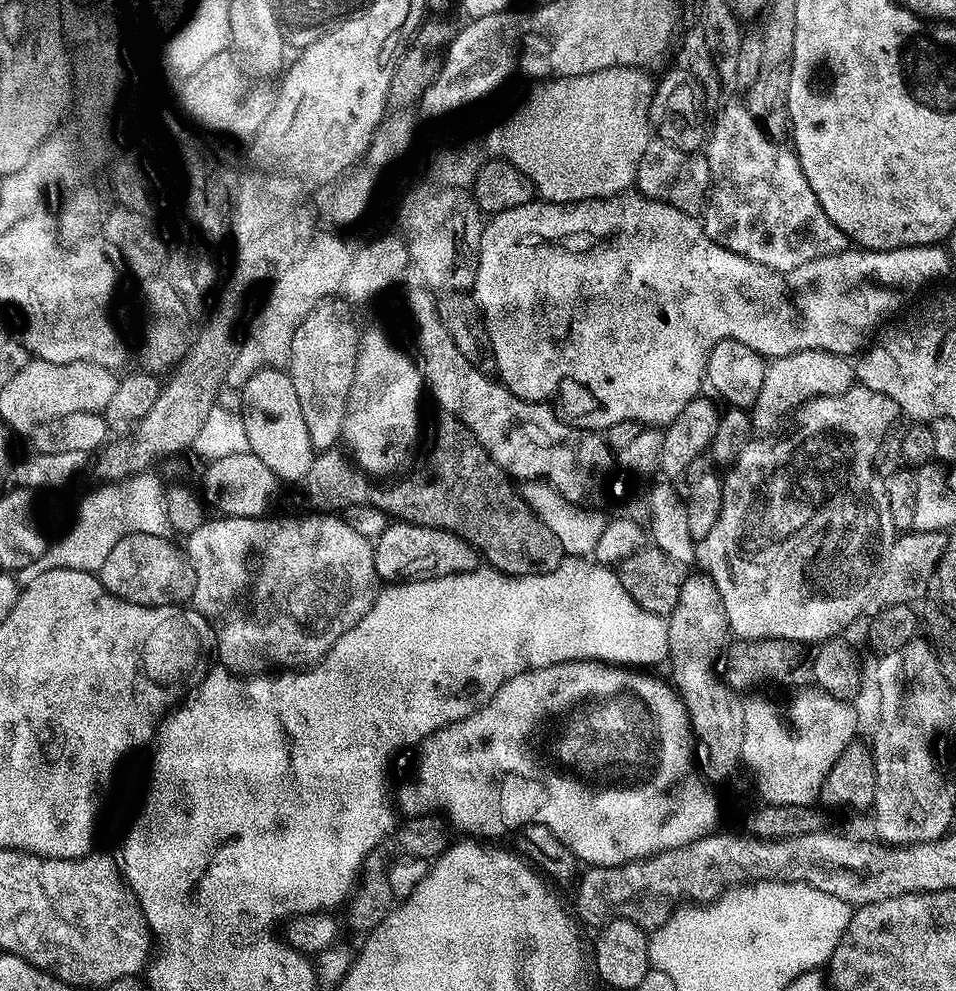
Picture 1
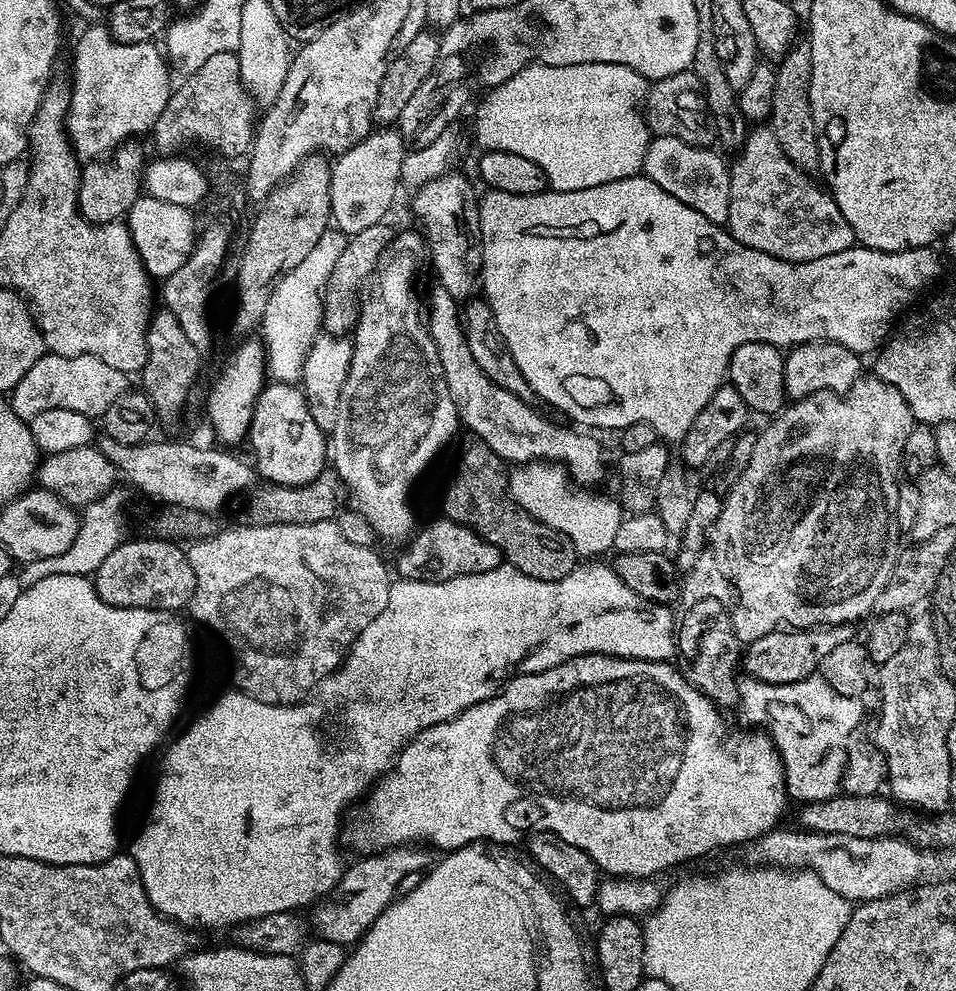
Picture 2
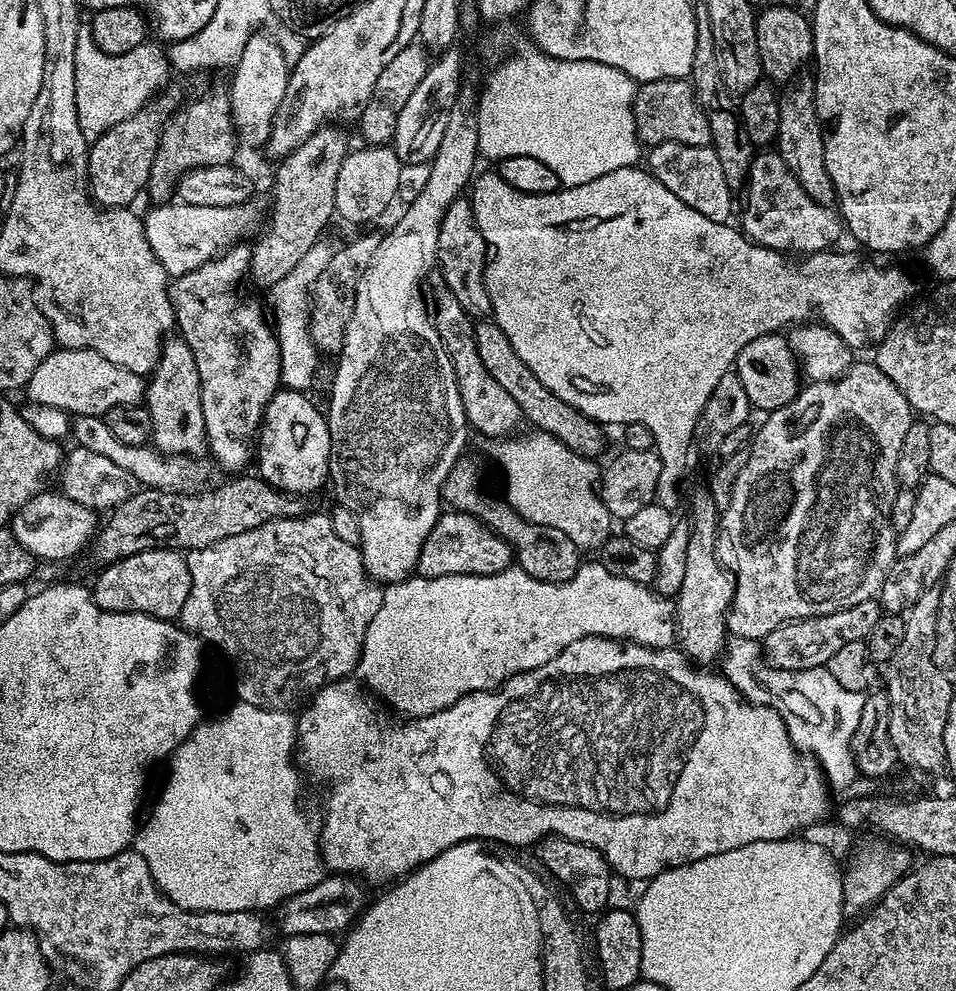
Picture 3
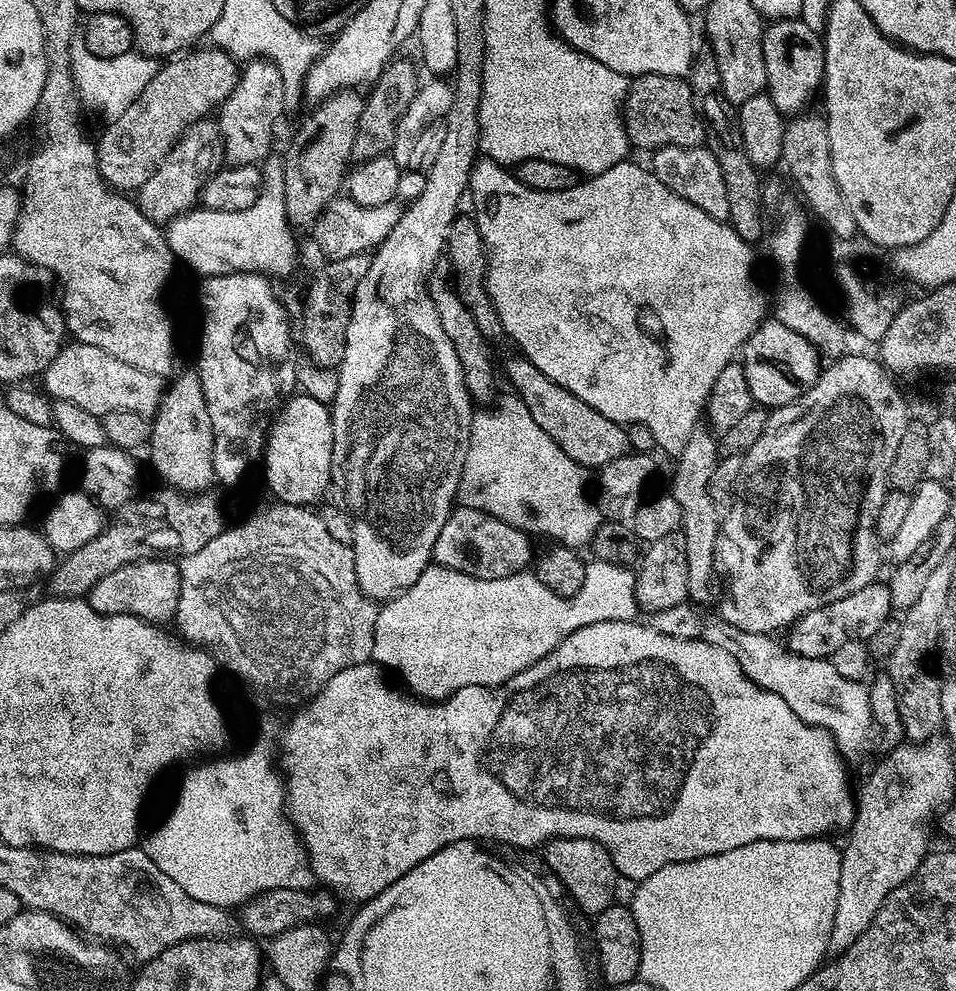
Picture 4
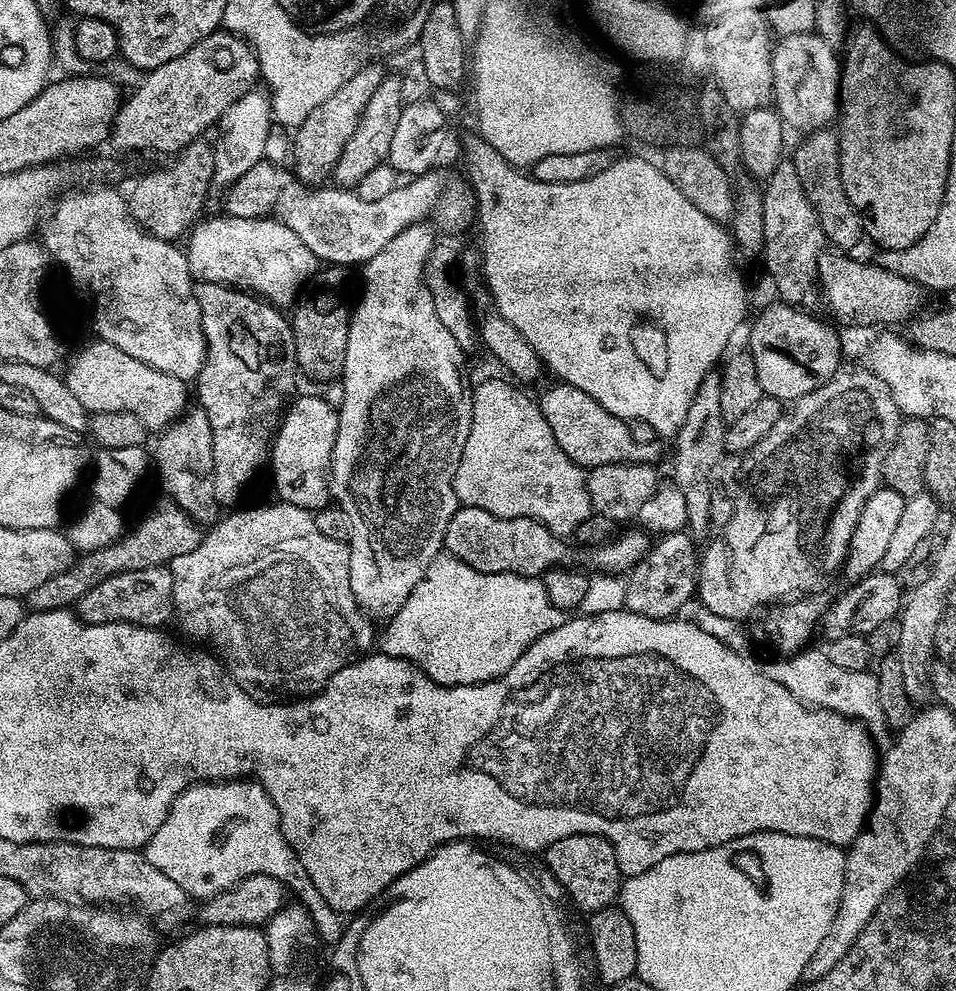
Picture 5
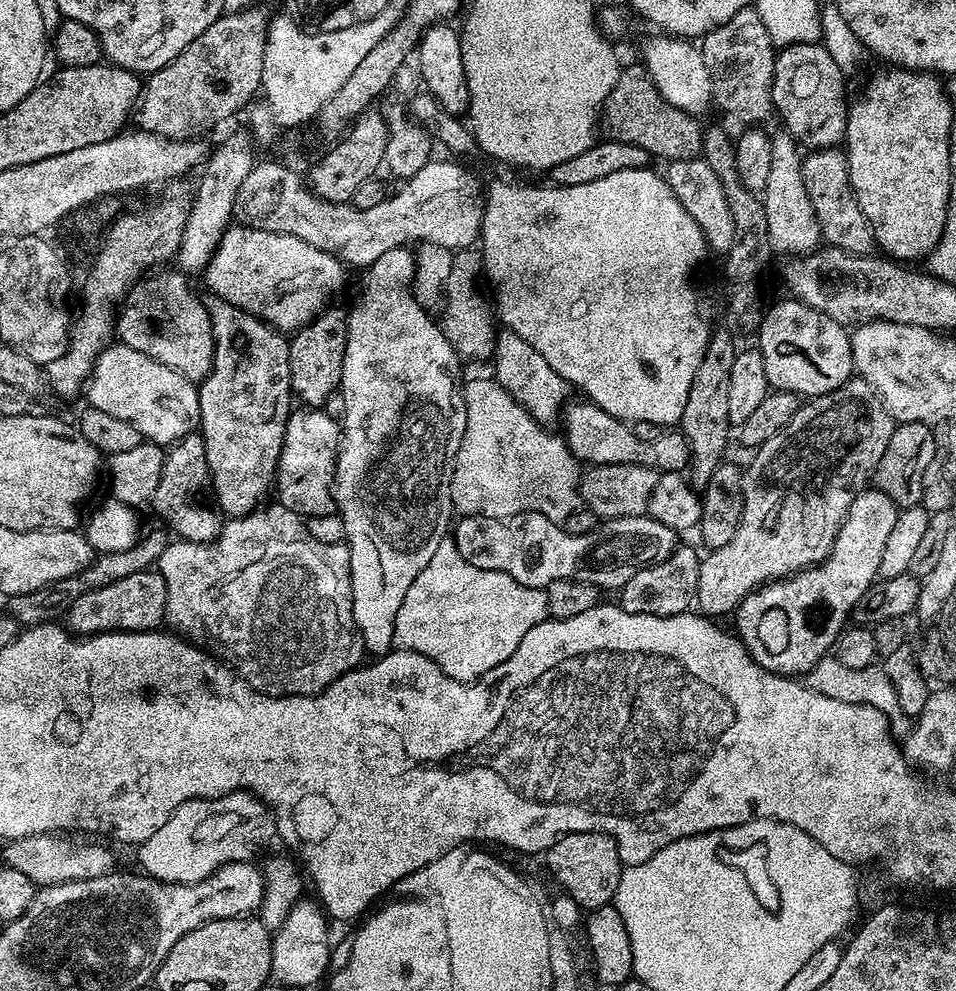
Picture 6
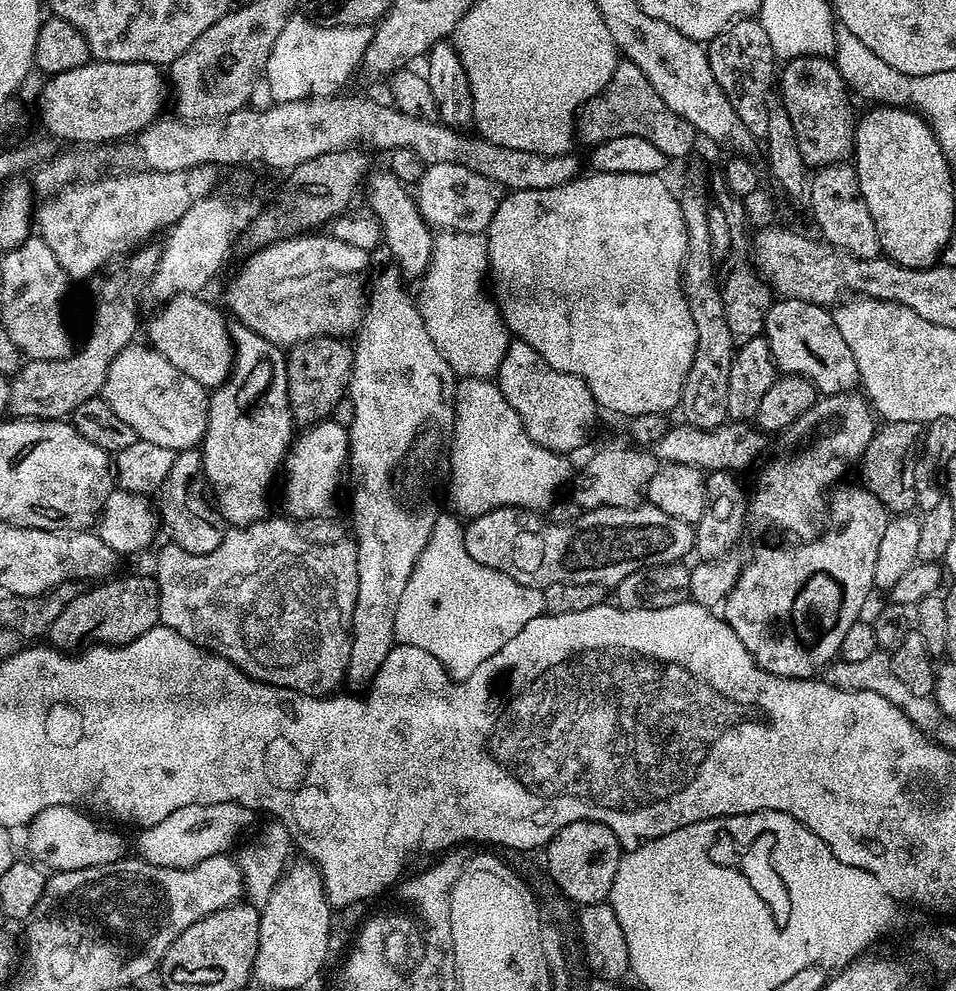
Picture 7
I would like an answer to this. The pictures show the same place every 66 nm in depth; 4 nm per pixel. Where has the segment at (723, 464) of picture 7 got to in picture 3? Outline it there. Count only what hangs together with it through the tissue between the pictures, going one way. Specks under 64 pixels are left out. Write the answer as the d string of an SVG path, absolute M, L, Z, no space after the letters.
M481 319L475 325L475 330L476 353L478 358L482 358L482 366L486 366L490 378L494 378L494 382L498 382L498 386L502 386L502 390L506 390L506 394L510 394L510 398L518 402L521 417L527 423L529 420L535 431L558 438L558 442L562 442L579 456L599 457L599 452L604 448L605 429L595 420L586 418L586 414L582 414L574 406L562 402L558 394L550 394L550 390L546 390L546 386L542 386L542 382L538 382L534 374L530 374L530 366L526 366L526 362L522 362L522 358L514 354L514 346L510 346L506 334L498 327L495 319Z

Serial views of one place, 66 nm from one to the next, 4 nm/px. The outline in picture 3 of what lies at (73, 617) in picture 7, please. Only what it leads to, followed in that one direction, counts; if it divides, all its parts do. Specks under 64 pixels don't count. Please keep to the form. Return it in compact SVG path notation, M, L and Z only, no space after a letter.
M151 548L150 550L142 550L138 554L130 554L130 558L122 558L121 560L116 560L112 564L107 565L103 569L104 572L96 580L96 585L91 585L90 591L93 598L96 600L96 605L102 610L107 612L141 612L147 616L153 616L159 620L171 620L175 621L180 615L182 606L186 606L186 598L190 594L190 570L188 569L188 558L183 551L174 548Z

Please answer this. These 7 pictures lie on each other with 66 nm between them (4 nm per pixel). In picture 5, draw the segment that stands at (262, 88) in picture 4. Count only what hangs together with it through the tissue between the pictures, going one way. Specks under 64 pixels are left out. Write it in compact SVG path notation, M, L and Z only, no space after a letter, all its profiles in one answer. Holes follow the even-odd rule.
M253 90L242 94L226 114L222 114L218 125L220 137L214 140L212 153L214 154L214 172L212 183L217 189L224 190L242 174L253 169L264 159L263 150L267 135L270 133L274 121L272 117L272 101L267 91ZM220 187L220 188L219 188Z

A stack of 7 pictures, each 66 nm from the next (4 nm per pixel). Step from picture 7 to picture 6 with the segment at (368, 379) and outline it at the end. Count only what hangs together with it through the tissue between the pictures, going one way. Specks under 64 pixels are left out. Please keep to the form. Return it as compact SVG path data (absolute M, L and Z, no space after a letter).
M401 246L388 250L377 261L366 268L363 273L364 289L360 292L360 305L353 312L347 313L348 337L346 338L346 358L342 364L342 378L339 392L346 398L346 416L342 421L340 433L340 452L336 456L336 482L332 485L332 495L336 497L336 512L346 522L346 541L350 550L350 578L352 579L352 622L355 631L360 632L360 640L369 652L369 657L379 658L393 651L394 618L398 618L398 609L402 607L402 598L406 598L406 590L410 590L414 578L426 570L426 562L434 550L438 550L438 542L449 535L450 525L454 520L452 511L452 475L456 469L458 446L462 446L462 434L466 434L466 406L461 385L456 385L456 372L462 364L452 344L447 340L443 327L431 320L429 309L420 305L413 291L416 281L416 257L413 249Z

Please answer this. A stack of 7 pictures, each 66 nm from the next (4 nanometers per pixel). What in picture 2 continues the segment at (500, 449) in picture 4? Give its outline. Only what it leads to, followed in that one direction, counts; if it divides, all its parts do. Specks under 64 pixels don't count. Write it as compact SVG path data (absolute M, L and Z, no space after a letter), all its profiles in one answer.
M533 460L531 464L521 464L508 472L508 492L538 522L558 530L574 546L577 557L600 558L603 552L611 553L614 538L622 519L619 499L599 496L596 490L576 483L562 464L546 460Z

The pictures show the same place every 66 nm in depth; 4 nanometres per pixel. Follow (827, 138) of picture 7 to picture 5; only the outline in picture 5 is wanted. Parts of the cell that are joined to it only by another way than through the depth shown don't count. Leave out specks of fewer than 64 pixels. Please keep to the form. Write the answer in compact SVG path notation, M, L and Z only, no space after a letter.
M815 31L783 33L772 45L771 73L773 75L773 107L789 129L800 130L802 134L827 129L839 115L840 70L842 64L837 51Z

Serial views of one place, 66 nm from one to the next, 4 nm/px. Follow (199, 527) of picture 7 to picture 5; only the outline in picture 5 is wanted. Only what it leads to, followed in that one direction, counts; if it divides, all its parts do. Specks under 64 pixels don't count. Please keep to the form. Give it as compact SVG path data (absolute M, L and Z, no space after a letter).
M192 406L179 420L159 433L154 448L154 472L160 475L167 499L181 508L201 526L211 526L220 519L222 505L216 499L216 475L214 474L214 434L210 430L210 418L206 410Z

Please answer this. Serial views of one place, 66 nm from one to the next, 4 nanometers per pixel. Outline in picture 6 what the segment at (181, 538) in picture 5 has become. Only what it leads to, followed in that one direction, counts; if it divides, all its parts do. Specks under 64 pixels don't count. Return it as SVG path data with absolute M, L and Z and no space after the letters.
M145 531L136 544L130 546L130 550L101 552L86 570L82 570L70 578L62 578L58 582L51 584L49 588L11 597L7 601L7 611L20 626L50 624L59 621L67 613L70 605L78 602L78 598L82 598L82 594L90 594L90 590L110 586L110 582L118 582L122 578L130 578L130 574L149 571L159 561L162 550L170 543L169 533L164 532Z

